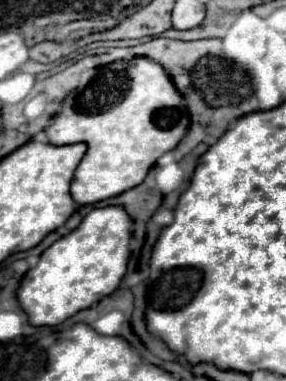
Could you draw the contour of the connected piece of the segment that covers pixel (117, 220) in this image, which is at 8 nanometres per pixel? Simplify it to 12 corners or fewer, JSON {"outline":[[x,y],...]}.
{"outline":[[92,210],[46,248],[16,298],[56,326],[126,274],[132,218]]}

